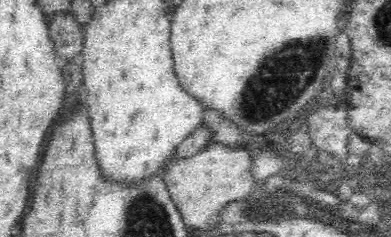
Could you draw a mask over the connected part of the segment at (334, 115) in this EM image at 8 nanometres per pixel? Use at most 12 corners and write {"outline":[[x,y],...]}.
{"outline":[[344,103],[305,120],[313,147],[346,160],[353,130]]}

